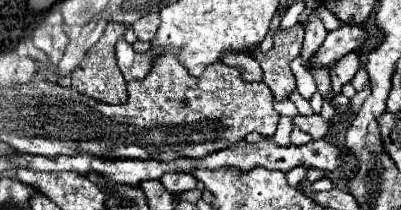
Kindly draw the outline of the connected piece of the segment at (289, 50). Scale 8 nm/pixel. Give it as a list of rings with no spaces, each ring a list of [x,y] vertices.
[[[295,25],[287,31],[275,31],[275,45],[269,53],[261,53],[259,47],[251,47],[251,55],[263,69],[263,81],[273,91],[275,99],[287,99],[295,89],[295,77],[289,63],[301,53],[303,27]]]

